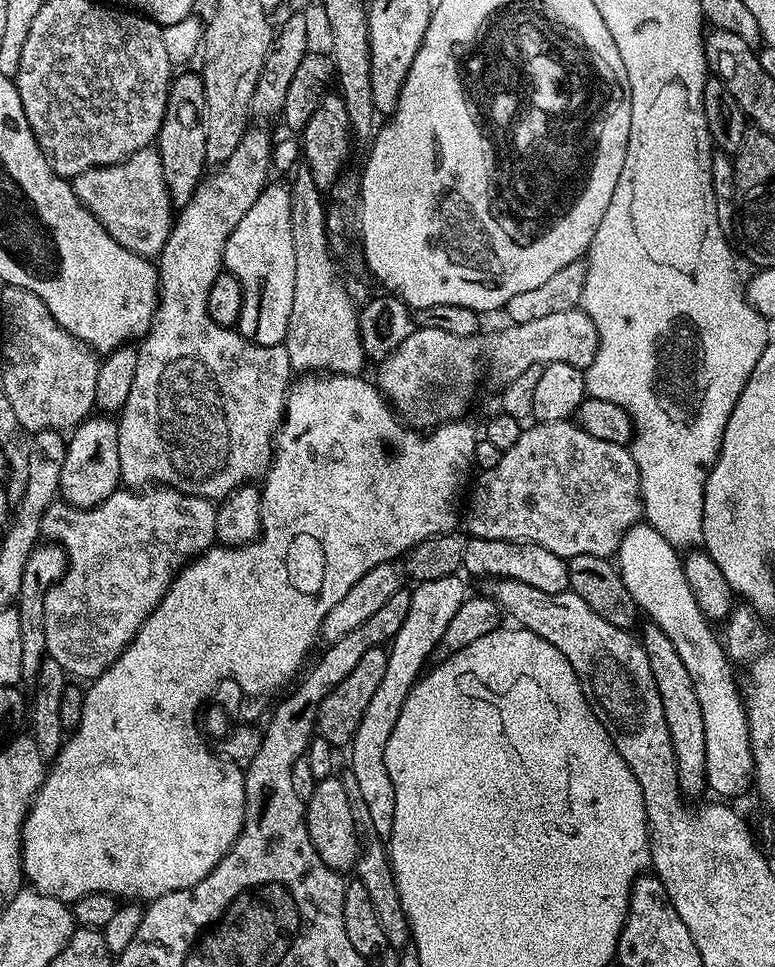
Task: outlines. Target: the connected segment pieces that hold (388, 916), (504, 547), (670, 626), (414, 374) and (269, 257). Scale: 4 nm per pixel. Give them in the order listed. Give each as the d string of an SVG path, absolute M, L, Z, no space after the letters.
M350 770L341 773L340 779L346 788L346 796L350 799L350 808L353 811L354 832L358 834L359 856L356 859L355 873L361 880L370 898L374 902L375 913L382 925L385 943L397 950L405 949L411 939L411 931L408 927L408 919L402 910L401 898L398 894L396 879L393 876L391 860L388 858L385 841L376 832L376 827L371 817L365 800L362 798L358 782Z
M477 536L468 540L464 551L464 568L487 578L526 582L526 586L534 586L534 590L542 590L546 594L569 591L567 559L537 544L516 544L512 540Z
M647 522L635 524L620 538L618 553L618 571L620 581L628 587L628 593L636 597L636 606L641 613L648 615L651 623L657 624L674 642L674 650L678 650L678 658L684 660L686 671L692 675L694 694L698 694L702 706L702 722L708 726L708 775L706 784L709 789L716 788L717 797L740 796L753 779L756 763L752 758L752 749L748 742L748 719L745 709L738 704L737 698L728 686L728 664L726 649L718 642L718 636L711 632L710 621L698 610L698 602L694 602L690 582L684 580L684 565L678 562L677 549L671 547L666 540L661 540L652 525Z
M579 307L507 327L492 337L484 334L460 337L435 326L417 327L402 346L379 361L378 387L389 405L413 429L431 430L463 417L460 415L468 408L483 360L492 359L488 368L500 380L507 376L515 378L522 372L554 362L570 362L570 366L584 370L596 357L596 347L600 345L594 322Z
M269 182L258 194L254 206L242 214L242 222L226 238L224 268L242 286L242 314L238 331L253 344L272 346L283 344L290 326L290 306L294 306L294 234L290 234L290 206L292 194L287 183Z

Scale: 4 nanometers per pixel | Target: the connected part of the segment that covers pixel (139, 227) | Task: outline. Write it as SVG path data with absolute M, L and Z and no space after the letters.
M155 147L140 148L132 155L125 156L115 162L87 168L82 175L71 181L71 186L81 204L95 214L102 227L123 248L129 248L132 252L139 253L140 256L159 257L164 248L164 243L168 241L168 235L172 233L174 227L174 205L166 186L160 153Z

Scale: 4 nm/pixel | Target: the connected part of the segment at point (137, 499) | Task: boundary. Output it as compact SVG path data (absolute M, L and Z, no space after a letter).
M163 486L153 487L151 490L117 490L110 494L98 506L93 508L74 508L71 504L65 504L63 499L57 498L48 505L48 509L42 514L40 527L43 535L49 541L55 542L67 552L67 572L59 581L53 583L44 593L45 602L45 638L47 655L58 666L64 668L65 673L76 676L88 676L95 678L101 672L105 672L116 659L124 653L125 648L131 644L133 638L138 634L138 630L151 616L152 611L162 602L162 598L168 589L171 588L173 580L185 564L201 557L209 548L217 543L216 539L216 509L217 505L213 501L201 496L191 496L185 492L178 492L174 488Z

